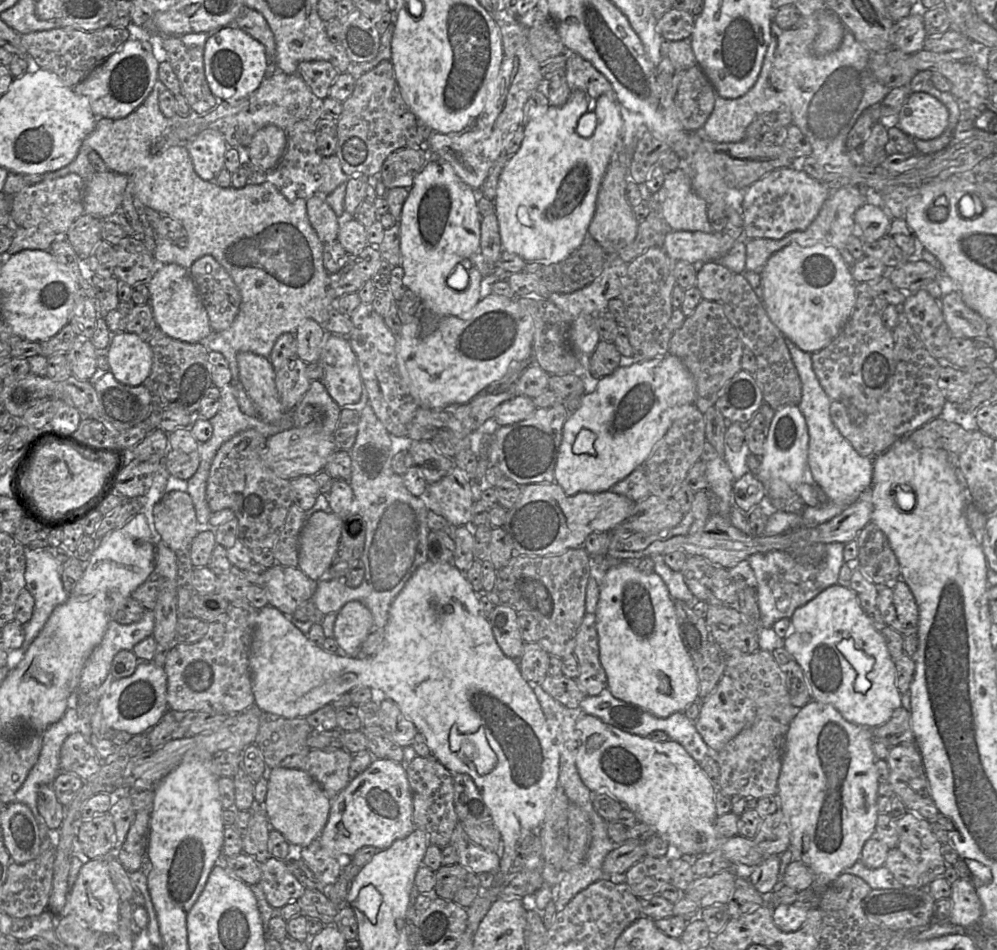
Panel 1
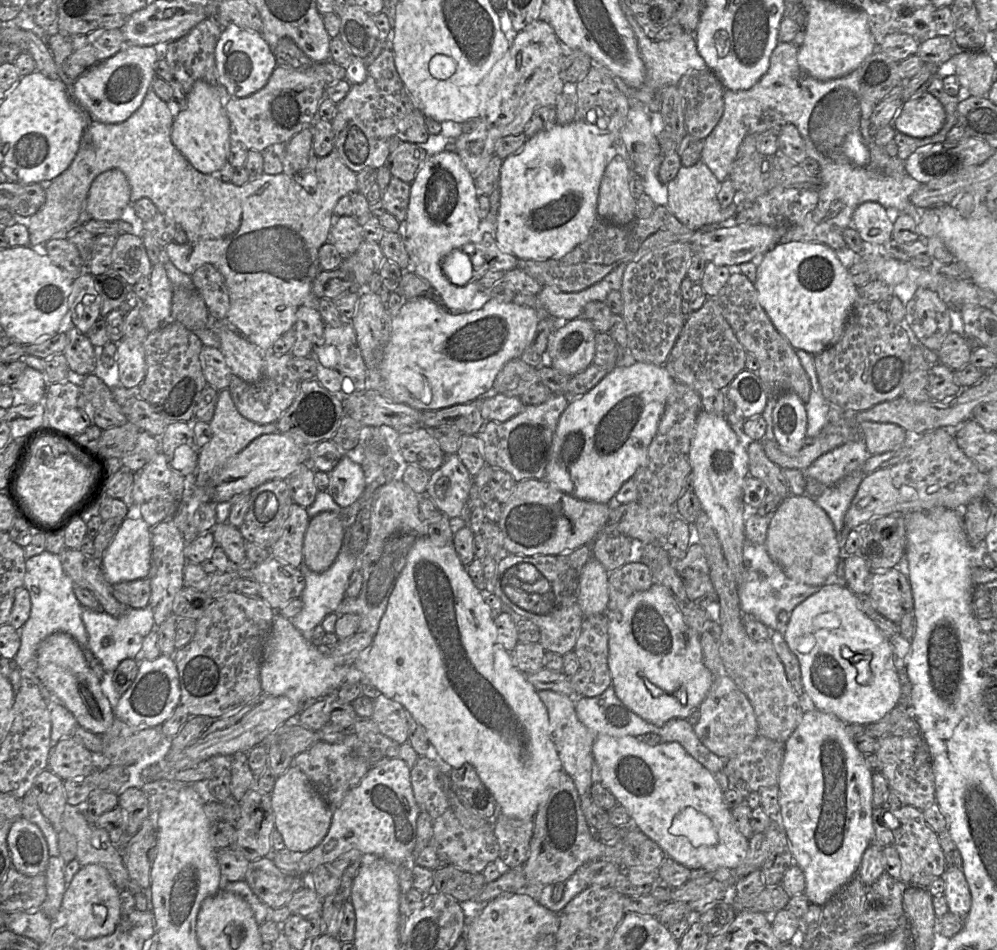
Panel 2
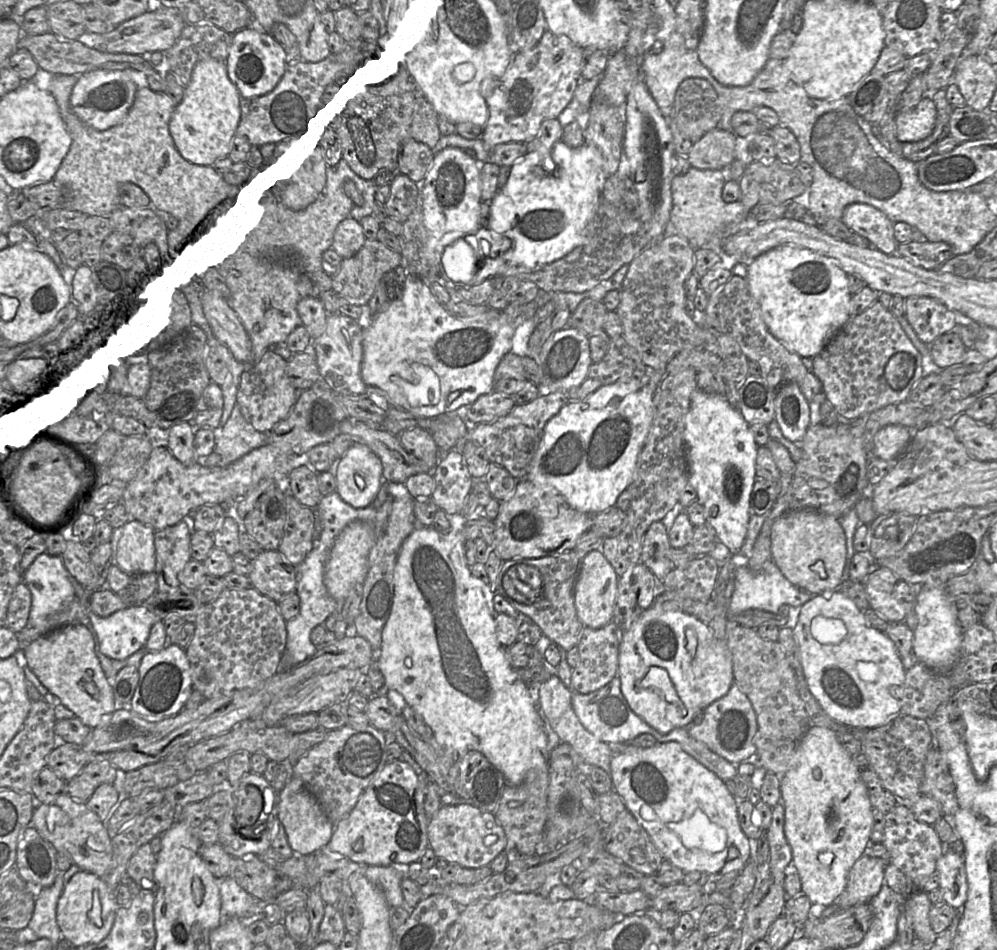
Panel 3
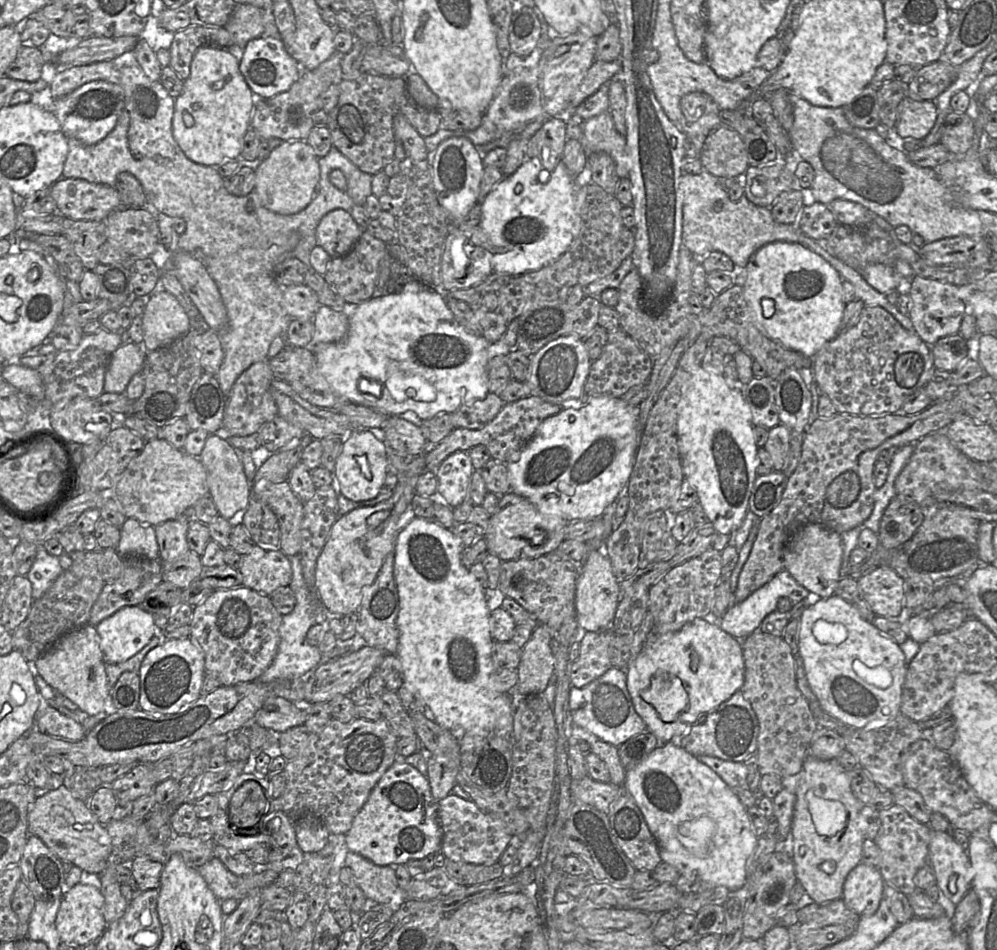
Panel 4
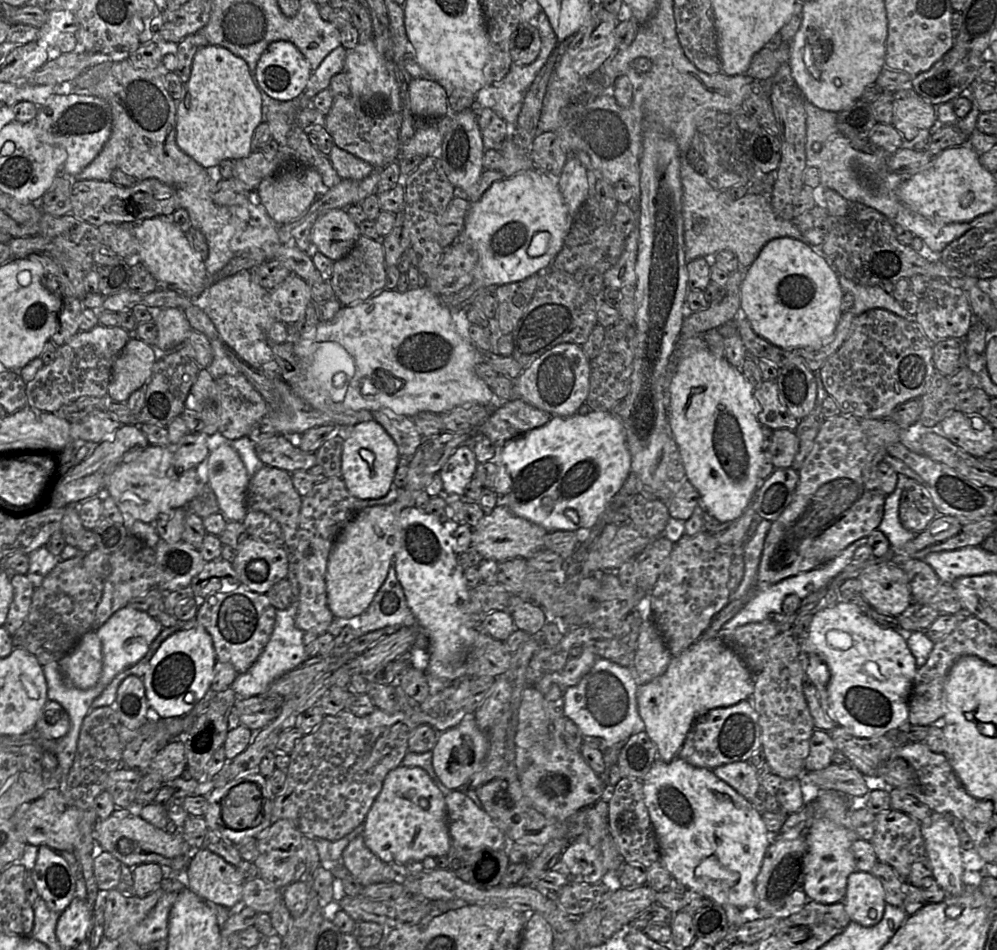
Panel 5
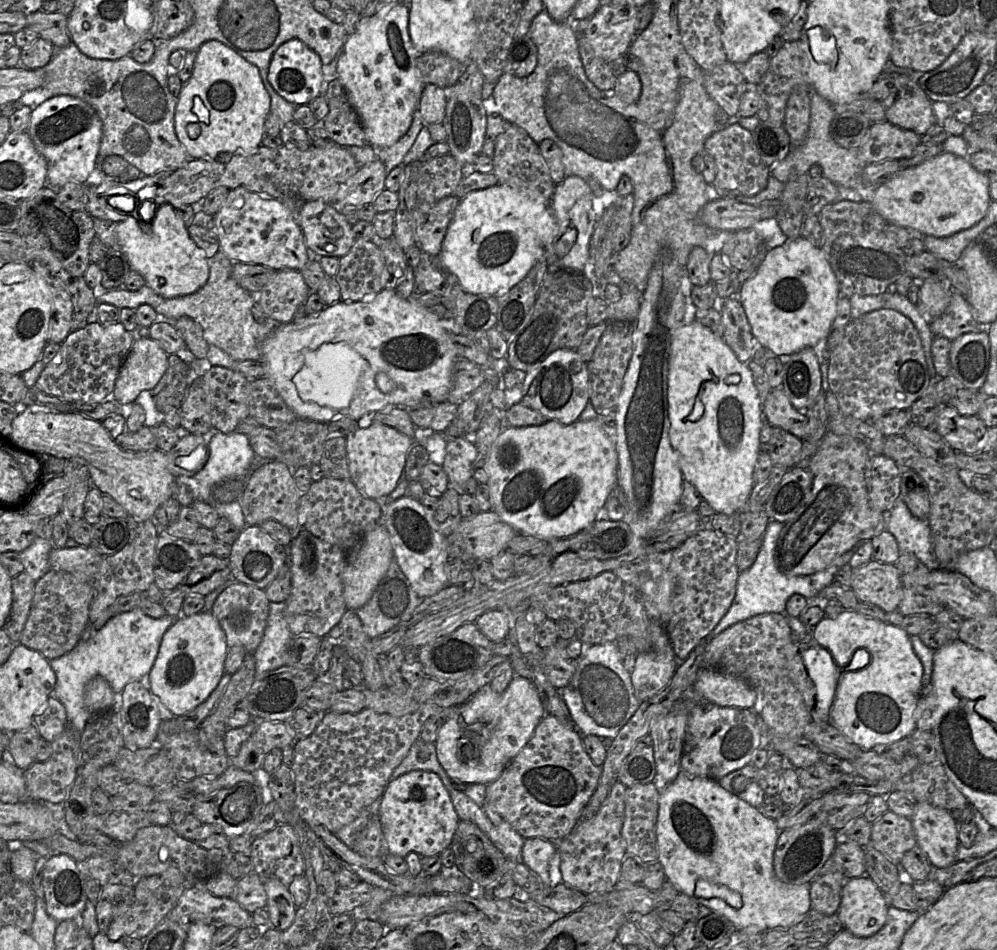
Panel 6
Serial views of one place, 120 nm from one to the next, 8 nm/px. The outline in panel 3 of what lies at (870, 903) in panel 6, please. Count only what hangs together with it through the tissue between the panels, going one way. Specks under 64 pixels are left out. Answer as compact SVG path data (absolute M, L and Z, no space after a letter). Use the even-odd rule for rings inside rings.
M863 854L853 865L847 885L836 905L839 908L849 908L858 904L870 902L885 883L885 866L876 857Z

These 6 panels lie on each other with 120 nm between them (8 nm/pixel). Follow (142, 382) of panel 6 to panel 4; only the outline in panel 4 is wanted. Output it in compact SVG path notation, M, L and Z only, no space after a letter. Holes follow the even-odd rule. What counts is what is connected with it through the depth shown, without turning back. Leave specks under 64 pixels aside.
M134 342L122 343L111 355L105 373L104 392L125 393L131 378L142 371L145 352Z

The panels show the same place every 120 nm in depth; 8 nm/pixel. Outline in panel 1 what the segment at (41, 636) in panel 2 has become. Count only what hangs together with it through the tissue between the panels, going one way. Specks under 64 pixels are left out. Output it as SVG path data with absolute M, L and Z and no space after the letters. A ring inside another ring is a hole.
M24 547L24 554L26 559L24 572L25 588L34 598L34 610L31 619L23 626L25 639L22 647L19 648L22 649L23 654L42 630L53 610L58 605L63 604L68 598L61 580L62 563L49 552L49 549L46 547L40 549Z

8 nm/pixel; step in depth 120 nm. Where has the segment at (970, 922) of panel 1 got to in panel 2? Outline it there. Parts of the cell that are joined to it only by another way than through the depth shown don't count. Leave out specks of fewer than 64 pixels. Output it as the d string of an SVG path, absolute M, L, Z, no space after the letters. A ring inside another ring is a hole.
M950 865L941 878L945 881L944 895L948 911L965 917L971 907L971 893L962 869Z

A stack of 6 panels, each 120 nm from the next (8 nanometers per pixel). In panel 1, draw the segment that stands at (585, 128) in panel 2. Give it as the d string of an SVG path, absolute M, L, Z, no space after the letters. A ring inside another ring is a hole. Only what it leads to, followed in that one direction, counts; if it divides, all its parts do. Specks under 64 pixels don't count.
M578 90L571 92L568 101L563 106L554 107L548 105L535 107L535 117L530 119L530 121L524 126L523 140L519 150L506 163L498 180L496 197L494 199L494 211L496 212L498 219L503 251L516 254L526 262L541 262L548 264L559 263L574 253L582 245L585 237L588 235L588 228L596 210L596 200L599 188L608 166L614 159L614 151L620 139L620 133L623 127L621 106L617 101L611 100L606 95L602 95L595 99L595 131L589 137L582 137L577 131L578 122L584 114L590 112L589 105L591 104L591 100L592 98L586 93Z

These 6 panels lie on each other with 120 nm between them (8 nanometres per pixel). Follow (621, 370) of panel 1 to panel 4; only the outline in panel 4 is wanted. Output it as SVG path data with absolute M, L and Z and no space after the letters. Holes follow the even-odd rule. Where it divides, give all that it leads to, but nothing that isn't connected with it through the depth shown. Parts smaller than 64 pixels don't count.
M602 395L595 396L589 399L580 408L564 408L559 413L547 417L538 427L533 438L522 449L517 460L507 463L508 480L510 484L510 491L527 499L531 502L541 513L547 515L558 516L567 522L574 522L578 520L591 520L601 518L605 510L614 503L618 497L621 498L626 494L626 485L630 479L633 471L636 453L640 444L640 422L639 409L624 401L622 398Z

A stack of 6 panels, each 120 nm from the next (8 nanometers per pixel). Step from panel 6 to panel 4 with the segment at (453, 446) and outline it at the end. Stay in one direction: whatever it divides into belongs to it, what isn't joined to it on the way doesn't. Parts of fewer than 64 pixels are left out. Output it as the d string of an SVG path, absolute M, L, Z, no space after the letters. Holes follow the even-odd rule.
M456 451L446 457L434 470L437 477L437 498L450 508L468 499L468 488L474 468L467 452Z

